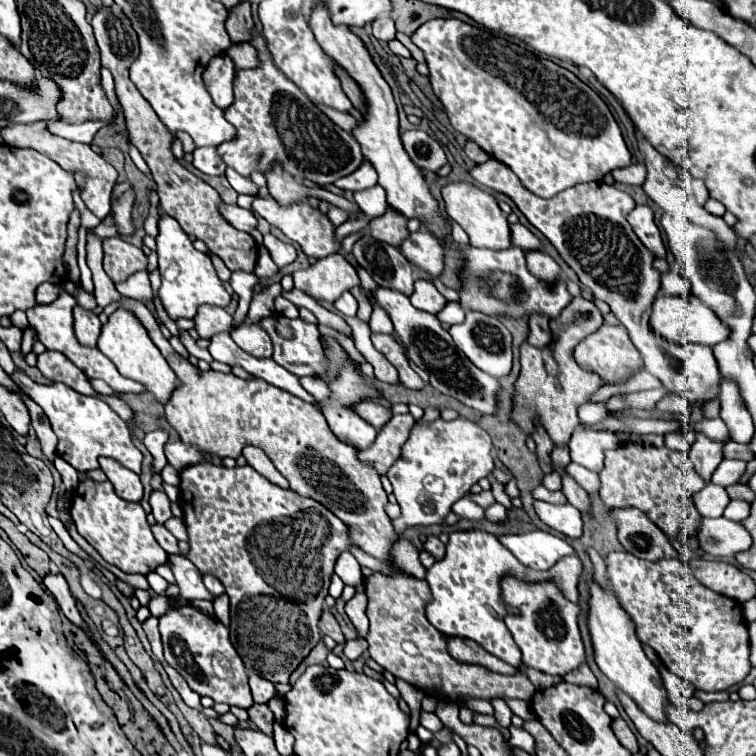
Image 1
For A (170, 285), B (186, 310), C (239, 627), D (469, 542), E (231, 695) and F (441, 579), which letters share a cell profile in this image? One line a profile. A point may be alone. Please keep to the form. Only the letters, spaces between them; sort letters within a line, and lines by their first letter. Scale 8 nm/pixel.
A B
C
D F
E

